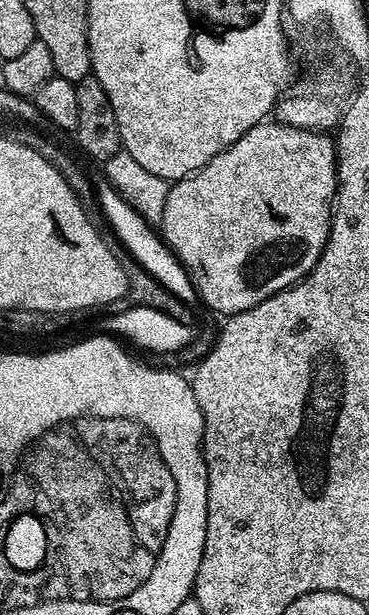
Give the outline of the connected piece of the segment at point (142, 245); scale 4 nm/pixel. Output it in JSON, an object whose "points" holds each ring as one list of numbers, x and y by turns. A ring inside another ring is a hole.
{"points":[[104,181,101,184,96,189,99,208,103,209,110,223,108,224,109,228,118,236,128,254,134,258,137,265,146,270,167,291,175,295,182,304,191,309,195,308,198,296,186,269,179,263,178,257,171,252,166,242,147,224,143,217,119,196,115,189,109,185,109,182]]}

